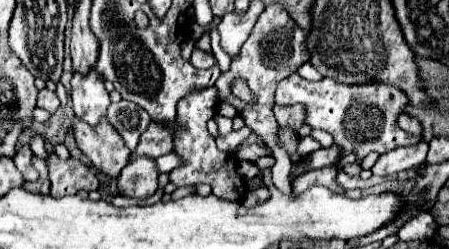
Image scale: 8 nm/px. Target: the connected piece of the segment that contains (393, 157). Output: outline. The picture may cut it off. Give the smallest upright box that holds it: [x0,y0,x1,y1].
[372,139,428,175]

